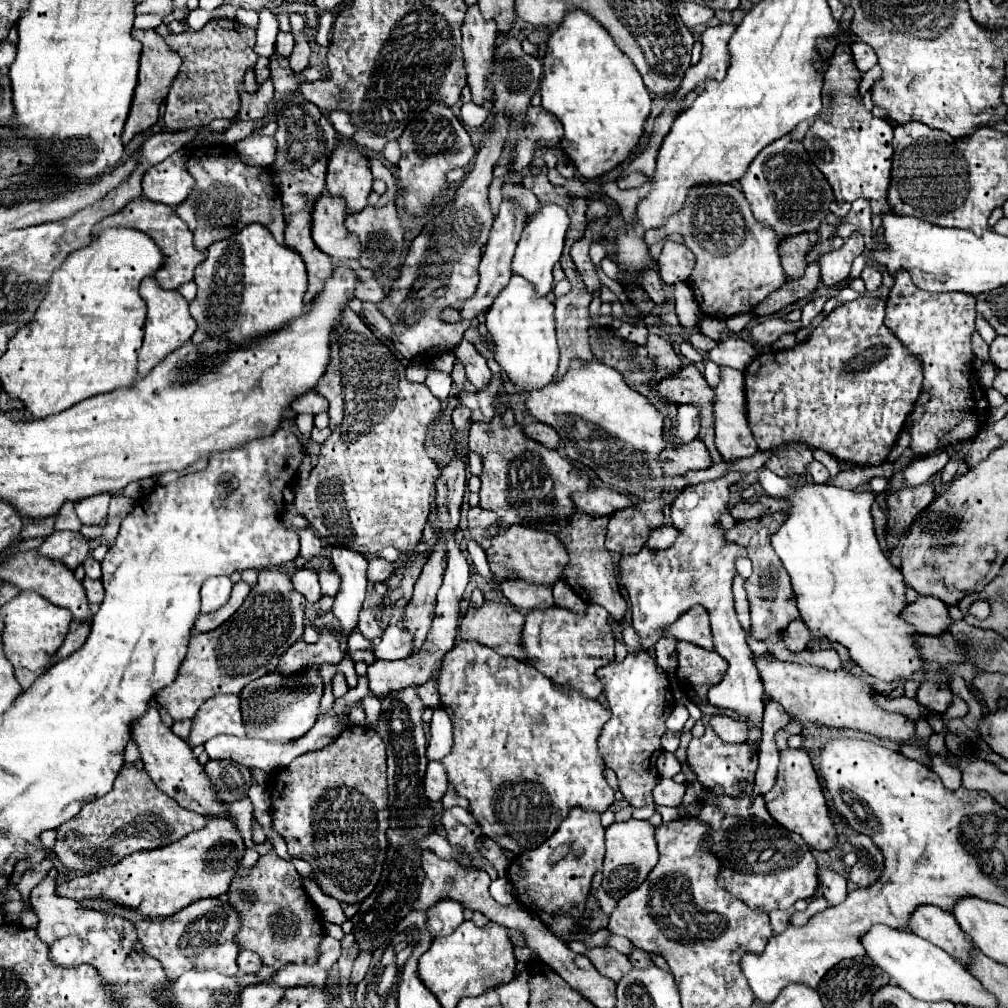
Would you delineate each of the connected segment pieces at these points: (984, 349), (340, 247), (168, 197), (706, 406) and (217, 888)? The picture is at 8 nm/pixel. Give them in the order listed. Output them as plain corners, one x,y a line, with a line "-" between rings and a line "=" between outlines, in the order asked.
974,330
974,336
972,336
972,352
976,356
980,356
984,362
990,362
990,358
988,358
988,344
980,338
978,330
=
324,192
312,206
312,240
334,260
360,256
358,238
346,230
344,218
346,202
342,196
330,196
=
182,148
160,164
152,166
142,178
144,196
152,202
168,206
182,204
182,200
186,200
186,196
194,192
194,178
190,176
190,172
186,172
186,160
188,152
=
684,364
678,374
668,376
656,384
656,392
660,398
680,406
692,404
700,412
700,432
698,440
702,440
712,456
714,462
722,462
722,454
718,454
714,446
714,422
712,422
712,404
714,404
714,390
706,384
704,376
694,364
=
210,818
206,828
190,832
182,840
150,852
132,852
110,868
76,876
56,886
58,896
72,900
108,898
134,908
150,918
166,918
202,898
218,898
228,892
234,870
244,856
244,840
230,818

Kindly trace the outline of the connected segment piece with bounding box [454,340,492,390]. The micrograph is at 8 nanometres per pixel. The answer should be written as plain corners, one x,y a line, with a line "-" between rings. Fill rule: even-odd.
462,340
460,346
454,350
454,354
456,354
456,358
460,358
464,362
468,380
477,390
483,390
492,379
492,372
486,366
486,358
468,340

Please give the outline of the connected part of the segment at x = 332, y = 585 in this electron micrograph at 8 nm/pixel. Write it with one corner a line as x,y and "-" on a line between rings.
322,570
322,572
318,572
318,578
320,578
322,594
324,594
324,596
336,596
338,586
340,586
340,576
338,576
334,570
330,570
330,572

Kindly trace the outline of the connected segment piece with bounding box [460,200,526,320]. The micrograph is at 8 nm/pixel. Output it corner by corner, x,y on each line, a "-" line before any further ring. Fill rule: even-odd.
502,200
500,204
500,212
494,220
494,226
490,230
490,238
488,238
488,244
486,244
486,252
482,254
482,262
480,262
480,284
478,284
478,292
466,300
462,306
460,306
460,312
462,312
462,318
466,320
472,320
478,316
478,312
484,312
490,308
492,300
496,298
496,294
508,284
510,280
512,270
512,258
514,258
514,250
516,250
516,244
518,244
518,236
522,234
524,230
524,224
526,224
526,212
522,206
518,206
514,200

